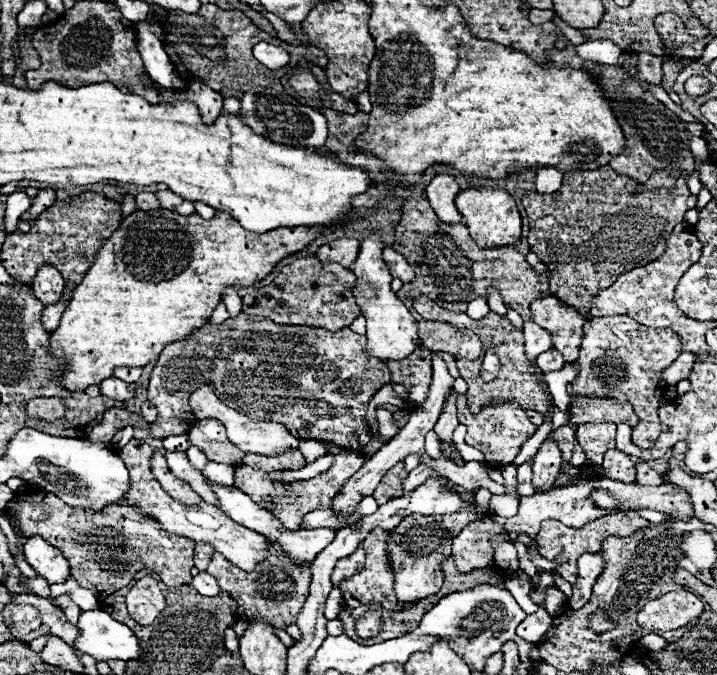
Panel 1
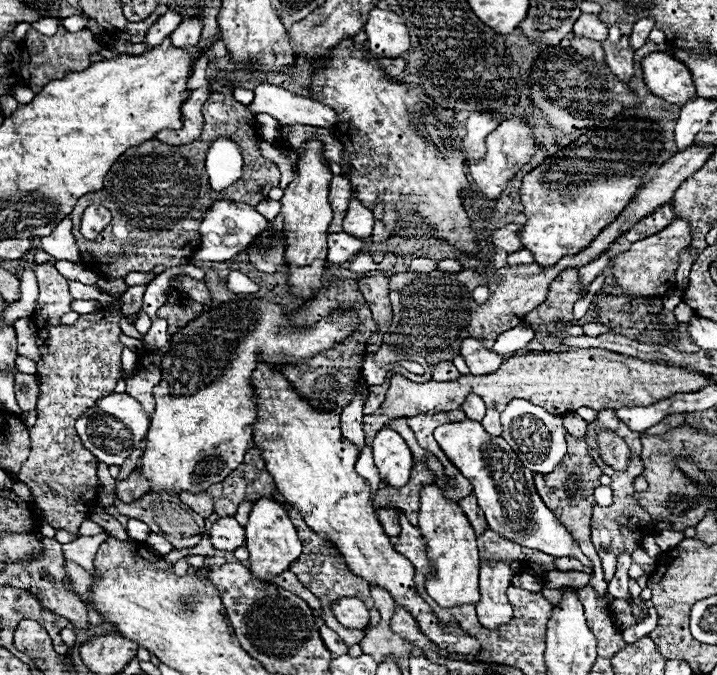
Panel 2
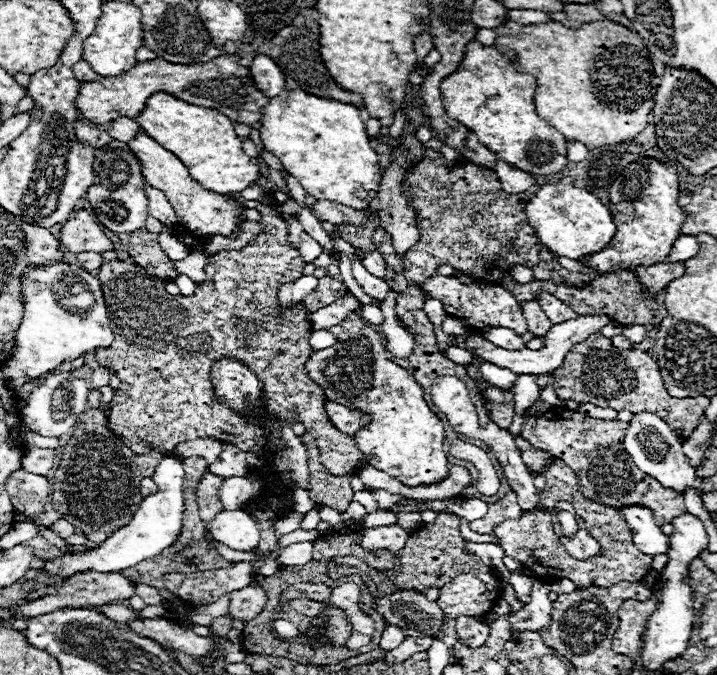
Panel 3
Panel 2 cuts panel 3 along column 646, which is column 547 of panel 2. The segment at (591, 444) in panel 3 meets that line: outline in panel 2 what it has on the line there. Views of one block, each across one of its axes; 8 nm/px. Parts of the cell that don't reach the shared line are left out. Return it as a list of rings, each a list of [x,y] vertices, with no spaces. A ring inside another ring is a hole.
[[[568,436],[568,454],[554,468],[552,474],[536,474],[534,484],[536,484],[536,490],[538,490],[540,498],[544,500],[544,504],[552,510],[556,520],[562,526],[566,526],[566,530],[570,530],[572,538],[578,542],[584,556],[592,562],[592,574],[590,574],[588,586],[594,586],[596,594],[602,598],[608,592],[608,584],[602,578],[600,558],[598,558],[598,552],[592,546],[592,540],[590,540],[590,516],[592,516],[592,506],[596,504],[592,494],[594,494],[594,488],[600,486],[598,478],[600,478],[600,468],[596,466],[594,458],[590,456],[586,442],[584,440],[574,440],[572,436]]]

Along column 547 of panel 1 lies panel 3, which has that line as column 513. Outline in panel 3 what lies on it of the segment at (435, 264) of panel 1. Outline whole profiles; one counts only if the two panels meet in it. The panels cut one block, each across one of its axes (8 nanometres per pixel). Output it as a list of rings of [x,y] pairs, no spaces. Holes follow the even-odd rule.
[[[628,270],[614,272],[614,274],[602,274],[596,280],[588,282],[584,288],[568,286],[568,284],[554,284],[550,280],[532,280],[528,284],[518,284],[510,274],[506,274],[506,278],[502,278],[502,286],[506,290],[510,290],[514,294],[514,298],[518,298],[518,302],[538,300],[538,294],[542,290],[546,290],[546,292],[554,294],[558,300],[566,302],[566,306],[570,306],[574,312],[578,312],[582,316],[608,316],[610,320],[614,320],[622,326],[632,326],[632,324],[644,326],[654,318],[654,312],[658,310],[658,302],[654,298],[644,298],[638,278]]]

